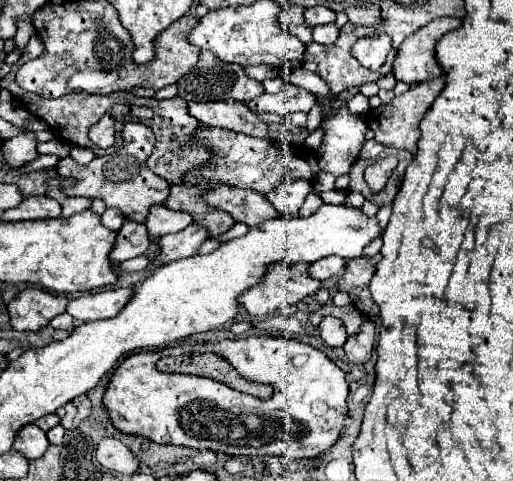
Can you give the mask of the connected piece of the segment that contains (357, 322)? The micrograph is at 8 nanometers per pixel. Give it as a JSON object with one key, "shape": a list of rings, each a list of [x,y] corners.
{"shape":[[[325,304],[321,310],[317,310],[315,314],[311,314],[311,318],[309,318],[309,322],[313,324],[313,326],[317,326],[319,322],[321,322],[321,318],[323,316],[337,316],[339,320],[343,320],[343,324],[345,324],[345,328],[347,328],[347,334],[355,334],[359,328],[361,328],[361,324],[365,322],[365,316],[353,306],[353,304],[349,304],[349,306],[343,306],[343,308],[339,308],[339,306],[335,306],[335,304]]]}

